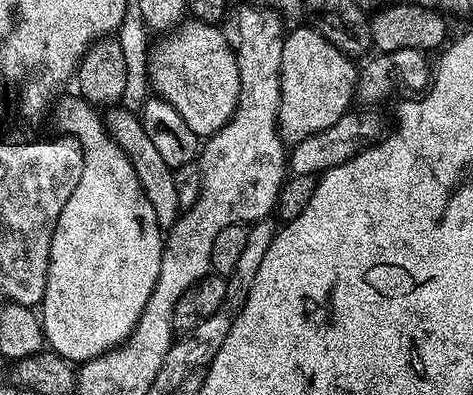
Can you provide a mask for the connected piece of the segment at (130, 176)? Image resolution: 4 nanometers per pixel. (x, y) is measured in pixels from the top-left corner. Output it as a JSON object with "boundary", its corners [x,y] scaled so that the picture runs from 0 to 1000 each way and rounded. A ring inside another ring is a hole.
{"boundary":[[[169,243],[135,248],[118,268],[118,309],[137,339],[159,339],[173,365],[173,446],[123,567],[114,577],[114,608],[106,608],[106,668],[93,759],[82,777],[85,818],[93,823],[93,863],[108,894],[154,922],[175,922],[216,901],[226,886],[256,876],[292,820],[317,739],[334,709],[342,678],[347,603],[326,527],[283,446],[283,415],[258,385],[258,375],[228,339],[205,276]]]}

